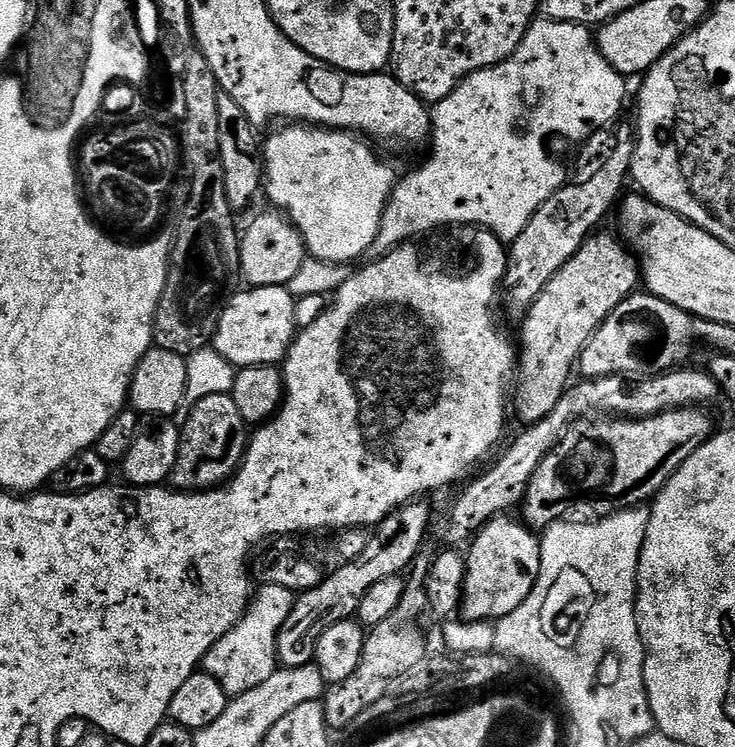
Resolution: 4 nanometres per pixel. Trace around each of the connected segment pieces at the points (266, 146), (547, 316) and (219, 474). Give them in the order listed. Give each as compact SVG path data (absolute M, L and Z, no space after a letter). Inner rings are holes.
M292 122L284 128L281 132L276 132L267 141L262 144L262 176L266 181L266 196L273 200L277 209L283 210L288 219L291 220L292 225L295 226L304 239L304 246L307 255L314 260L321 260L322 262L330 262L331 264L343 264L345 266L351 265L351 260L356 260L359 256L363 257L367 253L368 248L374 242L374 238L378 238L378 230L382 222L382 214L386 210L388 200L392 197L392 189L395 188L398 179L398 172L395 172L370 145L367 144L363 135L355 132L348 132L345 130L337 130L335 128L321 128L319 126L309 126L303 122Z
M605 230L597 231L595 234L589 236L588 241L578 250L578 254L574 254L570 258L570 262L566 262L566 266L562 266L562 270L558 270L558 274L554 274L554 278L550 278L550 282L546 282L546 286L538 294L538 298L535 302L528 305L526 311L523 313L524 325L520 328L520 344L518 352L518 371L515 373L514 380L520 383L520 393L515 393L514 396L514 408L516 404L516 412L524 419L525 425L537 424L542 418L546 418L559 404L559 400L563 394L570 387L570 381L574 376L574 365L579 361L582 350L586 346L586 342L592 337L592 334L598 330L598 326L607 316L613 312L614 309L625 300L627 296L633 295L641 287L642 277L640 274L640 265L633 253L630 251L627 244L624 243L623 239L619 235L604 232Z
M210 394L198 402L180 428L180 449L170 477L177 490L207 490L227 484L240 467L250 439L249 429L231 394Z

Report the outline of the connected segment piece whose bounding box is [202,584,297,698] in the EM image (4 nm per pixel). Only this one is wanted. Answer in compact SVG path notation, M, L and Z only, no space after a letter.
M260 584L255 589L251 604L244 611L244 617L229 630L223 638L204 655L203 671L206 671L226 690L229 698L235 698L262 686L278 670L276 643L278 634L294 610L297 593L286 590L286 586Z

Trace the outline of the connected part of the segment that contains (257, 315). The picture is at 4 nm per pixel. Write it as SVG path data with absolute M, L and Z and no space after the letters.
M284 286L249 287L247 291L240 293L237 291L225 304L214 337L216 352L222 354L222 358L226 358L240 370L279 365L298 335L297 297L291 296Z

